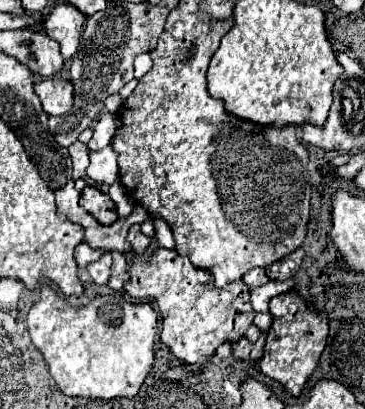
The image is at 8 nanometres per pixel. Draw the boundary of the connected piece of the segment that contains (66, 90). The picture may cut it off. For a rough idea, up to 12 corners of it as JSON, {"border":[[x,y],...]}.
{"border":[[44,79],[34,89],[48,115],[74,105],[70,81]]}

